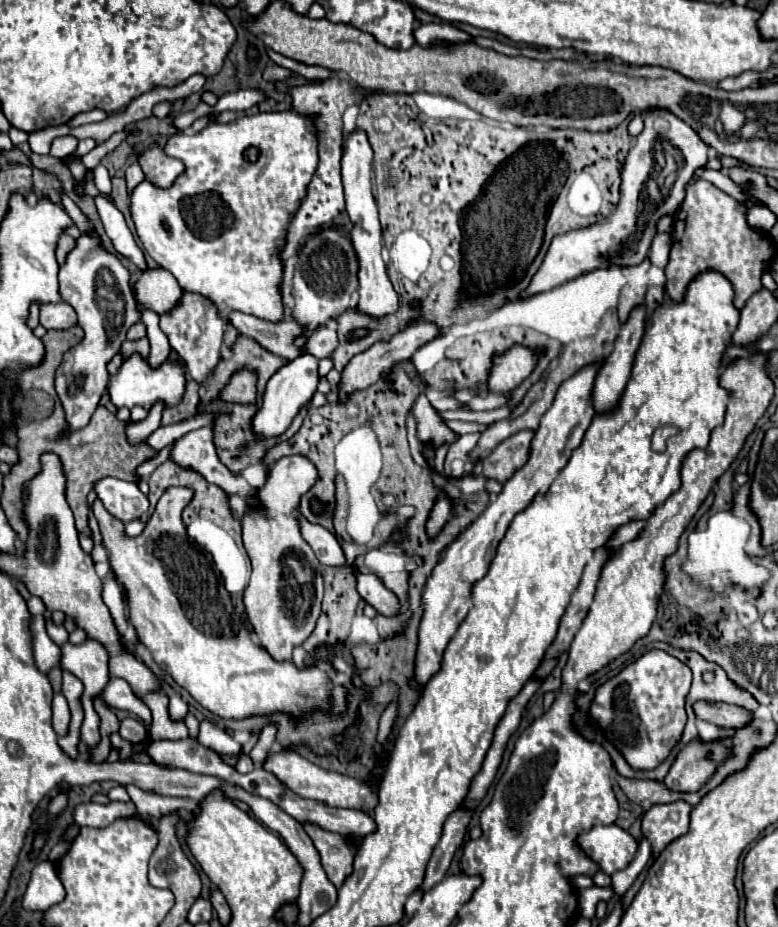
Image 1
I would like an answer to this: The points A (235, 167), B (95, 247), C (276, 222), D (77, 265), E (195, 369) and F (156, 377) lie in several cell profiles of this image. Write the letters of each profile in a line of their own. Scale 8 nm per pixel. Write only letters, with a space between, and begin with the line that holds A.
A C
B D
E
F

